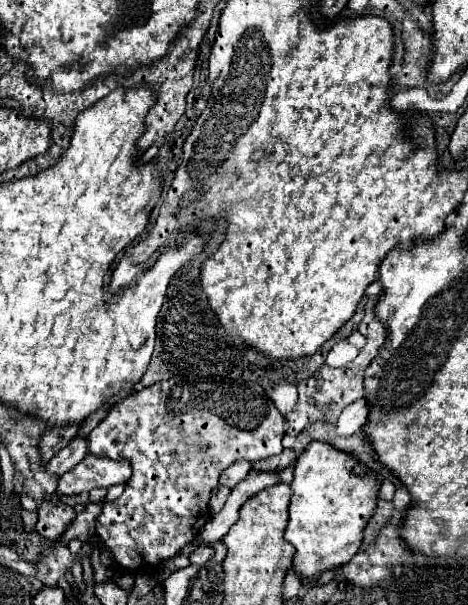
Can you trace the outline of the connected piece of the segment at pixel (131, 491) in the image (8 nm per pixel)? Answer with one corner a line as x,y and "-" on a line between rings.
170,379
132,393
130,399
116,403
86,437
90,455
126,459
132,465
132,477
124,485
124,493
102,507
96,521
98,537
126,571
156,573
202,531
210,515
210,497
222,471
240,459
252,463
282,453
282,437
284,417
258,383
186,383

